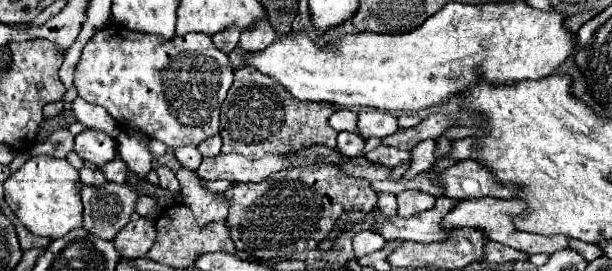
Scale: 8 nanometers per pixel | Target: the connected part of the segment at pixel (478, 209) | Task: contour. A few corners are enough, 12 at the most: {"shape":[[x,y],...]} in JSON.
{"shape":[[462,199],[444,229],[472,227],[528,255],[568,247],[568,237],[524,233],[514,199]]}

